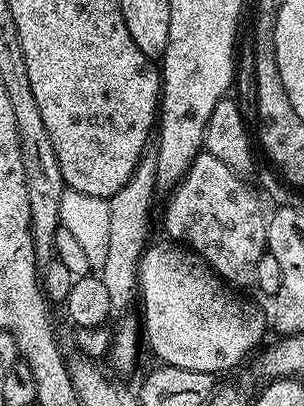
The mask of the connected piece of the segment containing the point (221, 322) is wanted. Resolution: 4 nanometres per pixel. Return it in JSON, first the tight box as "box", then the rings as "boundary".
{"box":[137,239,269,375],"boundary":[[[164,239],[160,245],[155,243],[148,244],[147,248],[143,250],[143,254],[139,256],[139,272],[137,274],[137,289],[141,294],[141,301],[143,297],[143,317],[141,316],[141,333],[145,338],[145,345],[152,349],[160,358],[158,359],[164,365],[172,365],[173,367],[181,367],[185,371],[201,371],[202,373],[209,373],[212,375],[220,375],[226,369],[231,369],[234,365],[239,365],[247,356],[250,355],[254,349],[255,344],[263,337],[263,332],[266,331],[267,325],[269,329],[269,321],[263,318],[263,313],[251,301],[246,301],[243,297],[238,297],[236,290],[229,287],[228,283],[223,280],[210,265],[207,264],[195,252],[194,249],[188,247],[183,243],[172,243],[170,240]]]}

